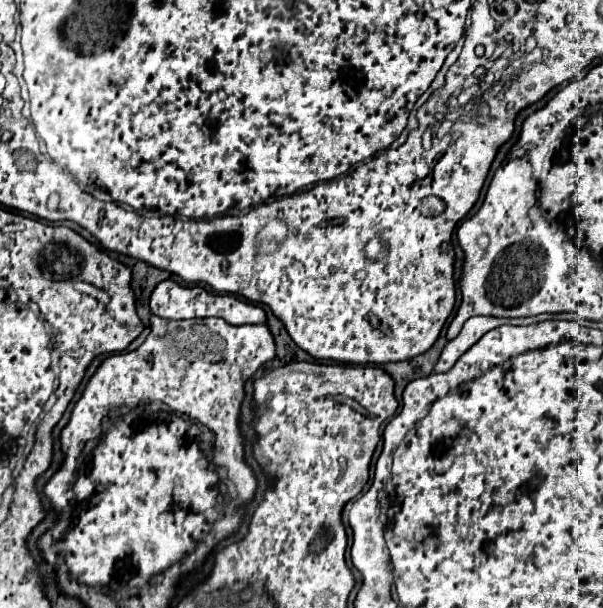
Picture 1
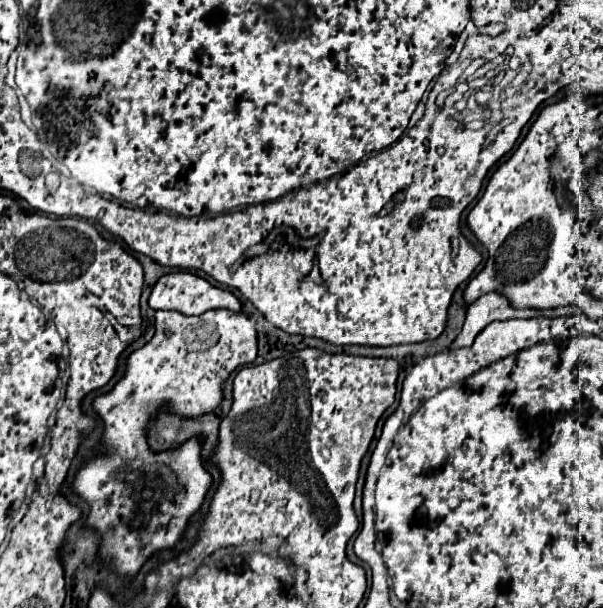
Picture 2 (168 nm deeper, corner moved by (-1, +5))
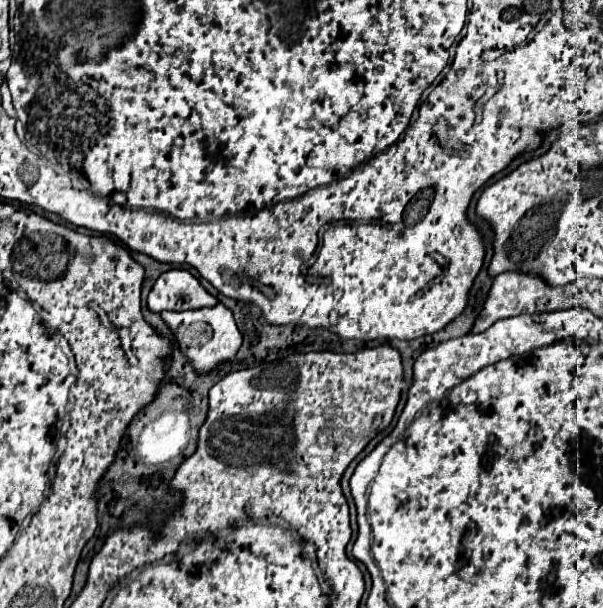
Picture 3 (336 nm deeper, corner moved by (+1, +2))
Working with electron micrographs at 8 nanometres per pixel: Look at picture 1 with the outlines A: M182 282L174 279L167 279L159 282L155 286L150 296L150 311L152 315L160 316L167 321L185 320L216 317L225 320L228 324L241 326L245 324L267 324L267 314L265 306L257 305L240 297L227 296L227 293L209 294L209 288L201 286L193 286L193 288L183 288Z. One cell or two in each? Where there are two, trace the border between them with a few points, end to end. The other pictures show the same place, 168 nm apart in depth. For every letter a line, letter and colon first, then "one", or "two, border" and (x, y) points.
A: one

